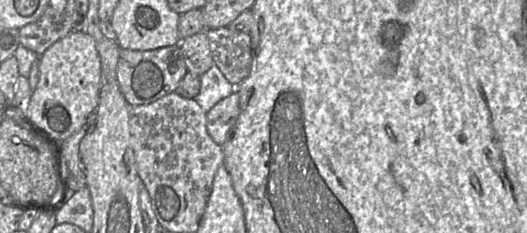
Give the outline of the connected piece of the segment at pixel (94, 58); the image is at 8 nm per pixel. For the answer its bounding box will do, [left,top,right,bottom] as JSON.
[26,31,101,141]

